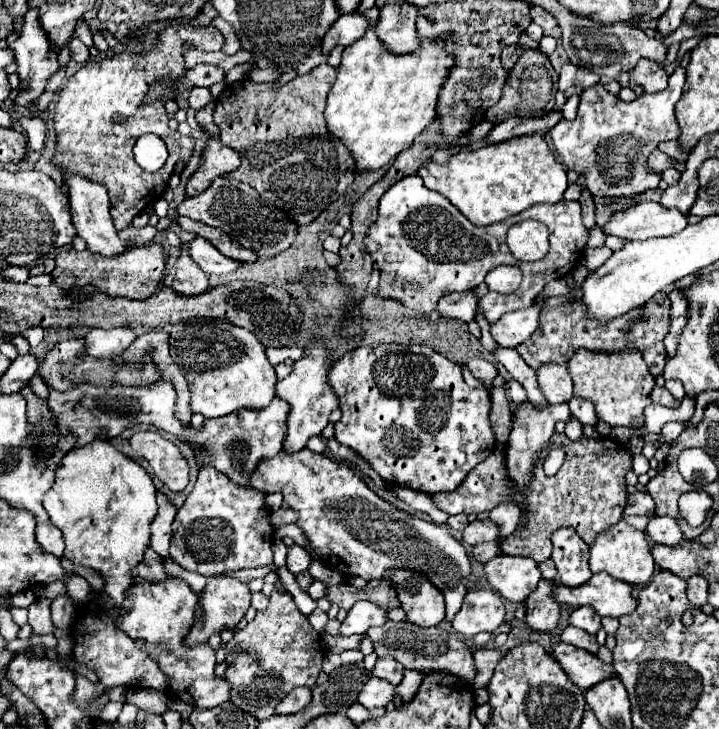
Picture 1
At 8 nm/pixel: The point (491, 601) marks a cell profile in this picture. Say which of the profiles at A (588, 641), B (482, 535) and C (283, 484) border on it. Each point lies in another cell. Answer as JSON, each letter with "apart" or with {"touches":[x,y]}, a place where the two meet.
{"A":"apart","B":"apart","C":{"touches":[461,605]}}

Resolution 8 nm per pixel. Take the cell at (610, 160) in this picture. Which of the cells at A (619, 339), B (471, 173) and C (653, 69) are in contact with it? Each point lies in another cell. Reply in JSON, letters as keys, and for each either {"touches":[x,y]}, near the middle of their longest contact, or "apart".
{"A":"apart","B":{"touches":[555,153]},"C":{"touches":[659,91]}}

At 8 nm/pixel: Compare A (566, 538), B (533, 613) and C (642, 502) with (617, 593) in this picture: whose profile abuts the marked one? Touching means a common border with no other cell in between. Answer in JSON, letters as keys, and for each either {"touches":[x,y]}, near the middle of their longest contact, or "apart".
{"A":{"touches":[575,586]},"B":{"touches":[553,596]},"C":"apart"}

